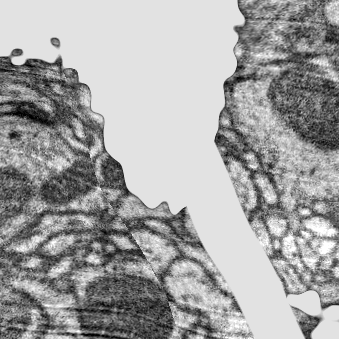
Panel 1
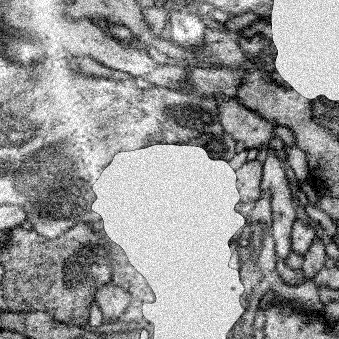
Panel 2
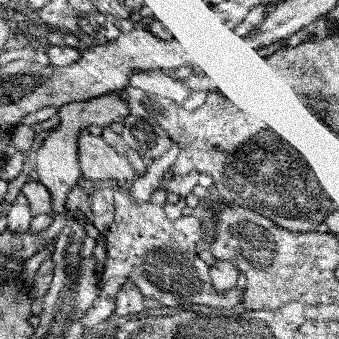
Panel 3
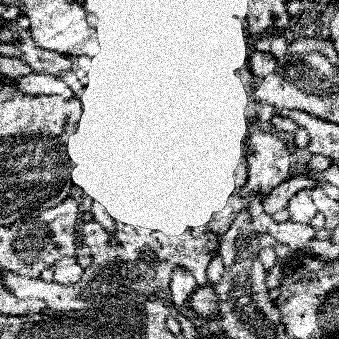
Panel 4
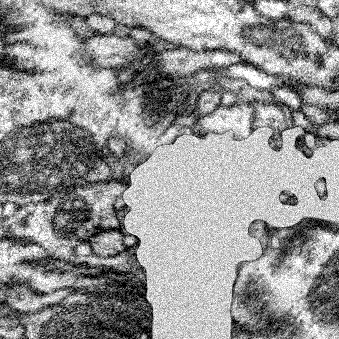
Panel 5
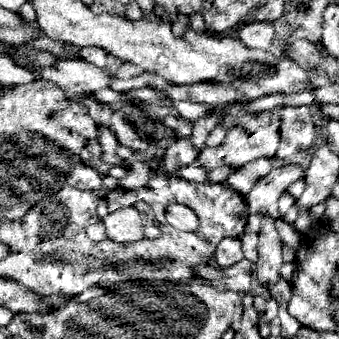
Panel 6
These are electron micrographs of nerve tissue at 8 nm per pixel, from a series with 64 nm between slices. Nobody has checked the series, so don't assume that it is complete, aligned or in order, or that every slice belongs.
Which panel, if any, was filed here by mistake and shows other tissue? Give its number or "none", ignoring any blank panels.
none

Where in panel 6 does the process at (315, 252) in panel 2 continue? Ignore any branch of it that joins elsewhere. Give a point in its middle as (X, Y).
(322, 174)

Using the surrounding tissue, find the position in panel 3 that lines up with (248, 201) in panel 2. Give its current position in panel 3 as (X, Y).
(93, 179)

